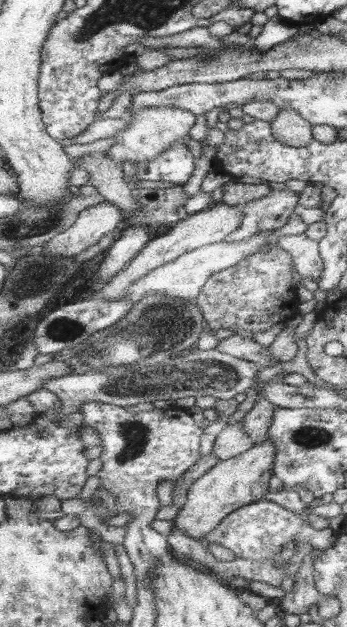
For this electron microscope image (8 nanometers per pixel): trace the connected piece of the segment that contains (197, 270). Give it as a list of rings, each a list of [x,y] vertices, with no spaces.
[[[266,230],[266,232],[254,234],[252,238],[240,240],[240,242],[228,242],[226,240],[208,244],[187,252],[176,261],[156,268],[156,270],[140,278],[140,281],[136,281],[136,284],[128,289],[128,296],[123,298],[123,300],[136,303],[138,300],[142,300],[148,292],[160,291],[164,292],[164,294],[170,294],[170,296],[174,296],[174,298],[182,298],[182,300],[194,302],[194,300],[200,296],[200,292],[202,292],[206,280],[210,280],[210,276],[216,274],[216,272],[220,272],[220,270],[228,269],[239,264],[244,258],[251,256],[251,254],[256,254],[264,250],[261,246],[263,244],[267,244],[268,246],[268,244],[270,244],[267,242],[267,237],[273,231],[274,230]]]

